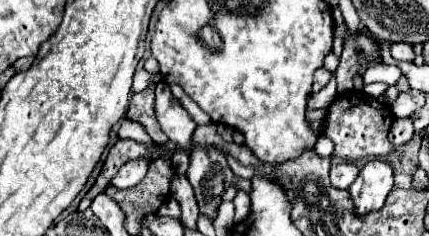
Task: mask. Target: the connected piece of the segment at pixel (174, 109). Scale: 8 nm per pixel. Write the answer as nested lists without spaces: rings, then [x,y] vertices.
[[[165,81],[157,83],[155,89],[155,111],[161,129],[169,137],[169,141],[177,143],[177,153],[173,153],[171,163],[177,173],[185,173],[189,167],[189,141],[193,137],[193,129],[197,127],[189,113],[181,107],[181,103],[173,97],[171,89],[165,85]]]

